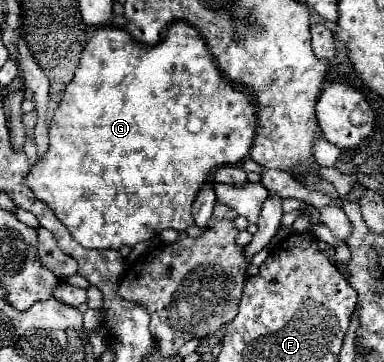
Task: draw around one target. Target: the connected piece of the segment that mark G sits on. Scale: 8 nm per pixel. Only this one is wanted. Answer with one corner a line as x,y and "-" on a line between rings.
188,23
168,25
166,35
158,45
140,45
124,29
118,29
114,25
104,25
94,31
92,39
86,43
80,55
80,65
76,69
76,75
66,87
64,97
50,123
50,149
42,157
42,161
38,161
34,169
28,173
26,183
34,191
34,195
54,211
54,215
66,225
66,229
72,233
74,239
88,241
92,249
120,249
122,245
136,245
140,241
158,237
164,229
170,227
176,231
184,231
186,227
194,225
190,209
202,183
206,183
218,167
238,165
246,161
254,135
256,135
256,107
250,93
224,79
224,75
218,71
212,53
208,51
200,33
192,25

